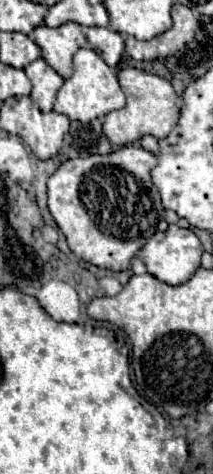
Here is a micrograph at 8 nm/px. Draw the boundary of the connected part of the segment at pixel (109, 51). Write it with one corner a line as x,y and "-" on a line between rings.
86,27
84,35
94,51
102,55
102,59
110,65
116,67
122,53
124,53
124,39
120,33
110,31
108,27

